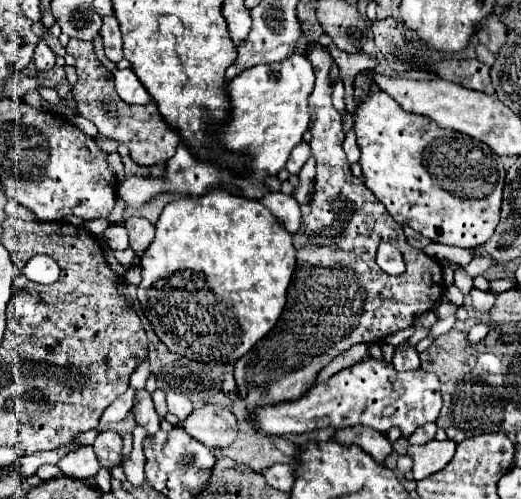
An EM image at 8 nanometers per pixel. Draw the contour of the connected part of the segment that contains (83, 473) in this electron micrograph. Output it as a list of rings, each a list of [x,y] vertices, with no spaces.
[[[85,445],[65,455],[59,461],[59,469],[63,471],[63,475],[69,475],[73,479],[91,479],[99,471],[99,461],[93,453],[93,447]]]

